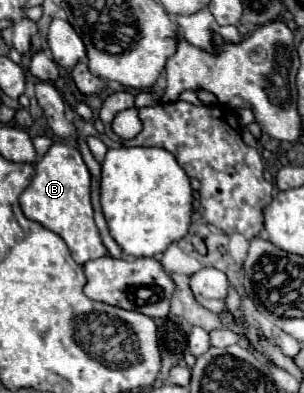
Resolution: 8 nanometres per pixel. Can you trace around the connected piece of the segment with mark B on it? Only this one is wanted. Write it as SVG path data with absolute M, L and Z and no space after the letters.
M58 141L36 163L36 175L34 175L32 183L20 195L20 207L22 207L24 215L32 221L42 223L50 231L58 233L66 241L74 261L80 265L84 265L90 259L104 257L108 253L108 249L102 243L100 231L94 223L90 187L92 187L92 175L84 163L80 151L74 145Z

